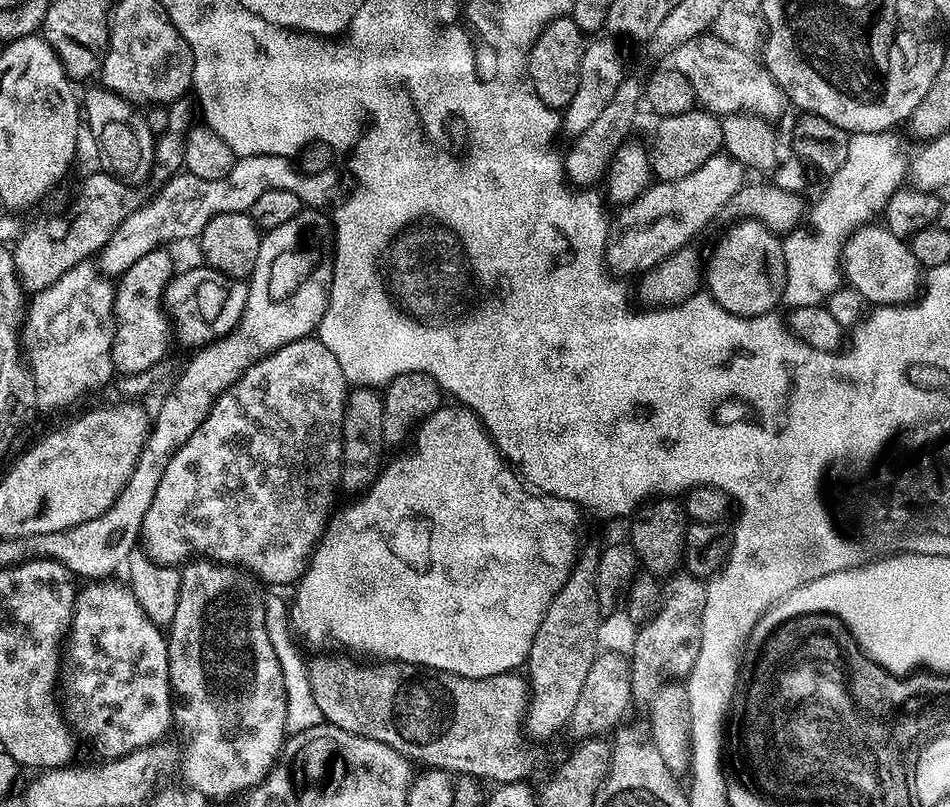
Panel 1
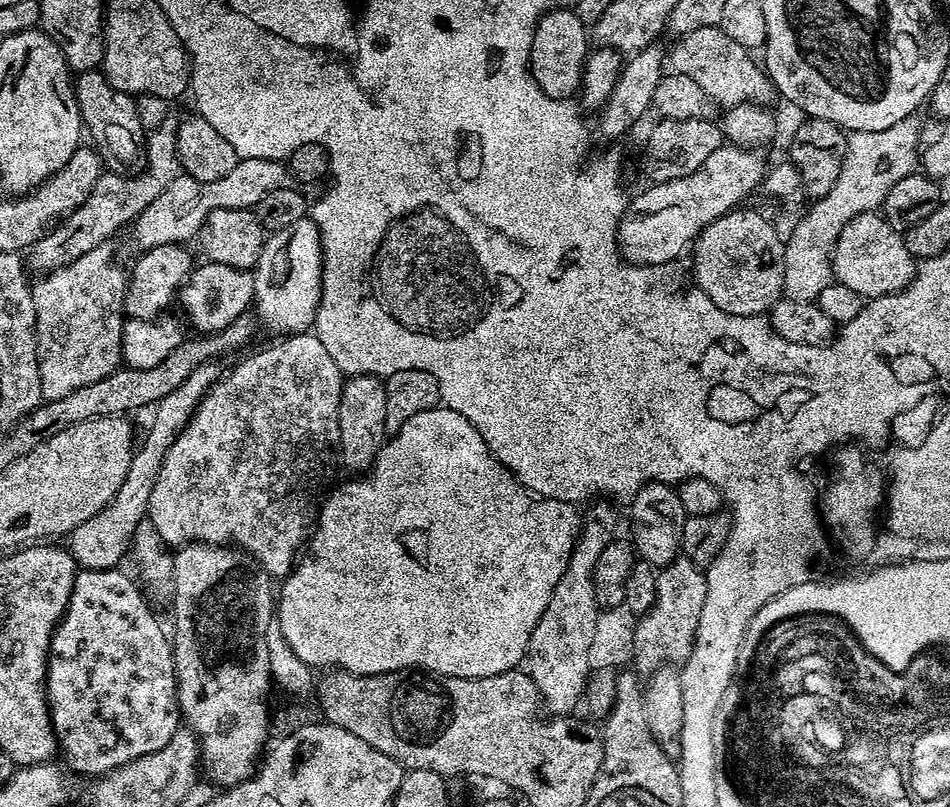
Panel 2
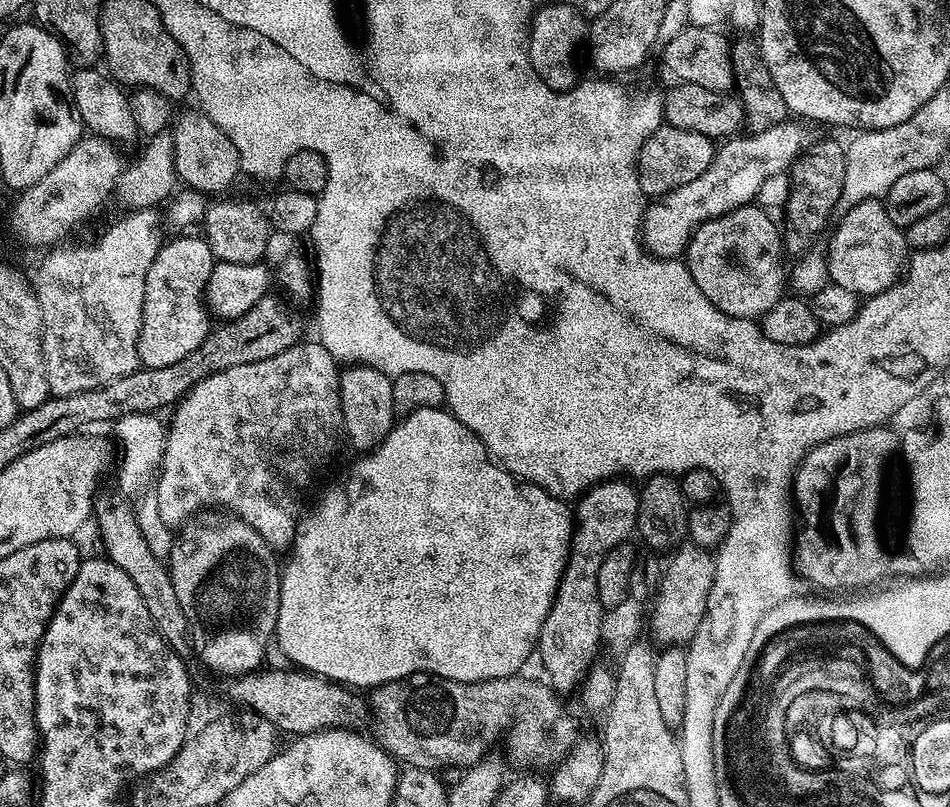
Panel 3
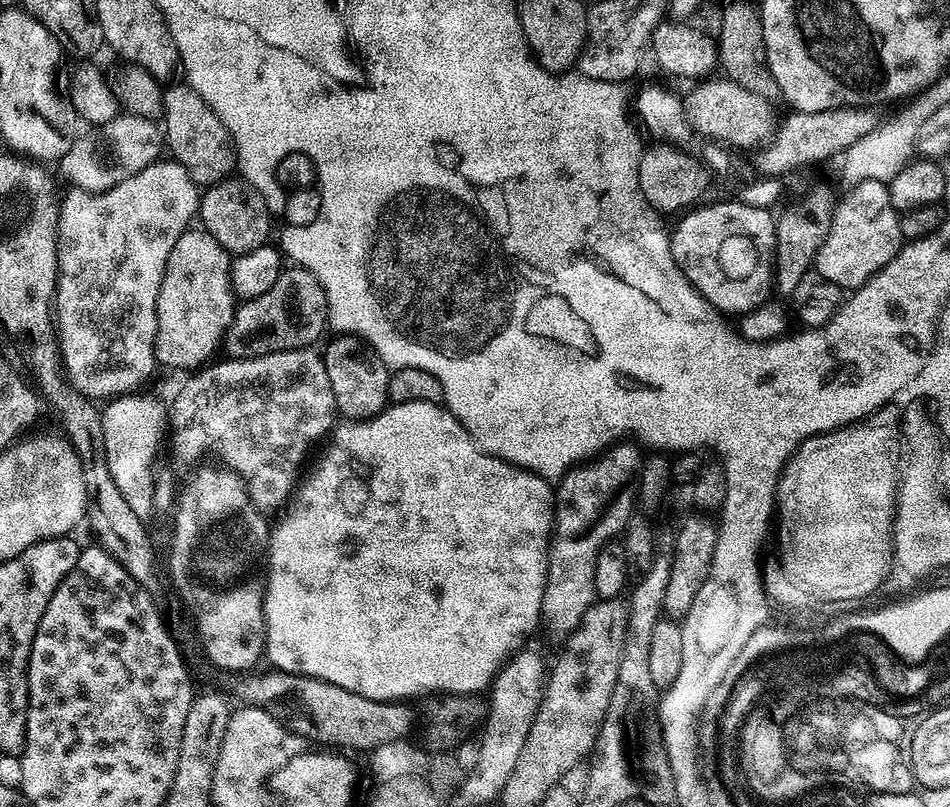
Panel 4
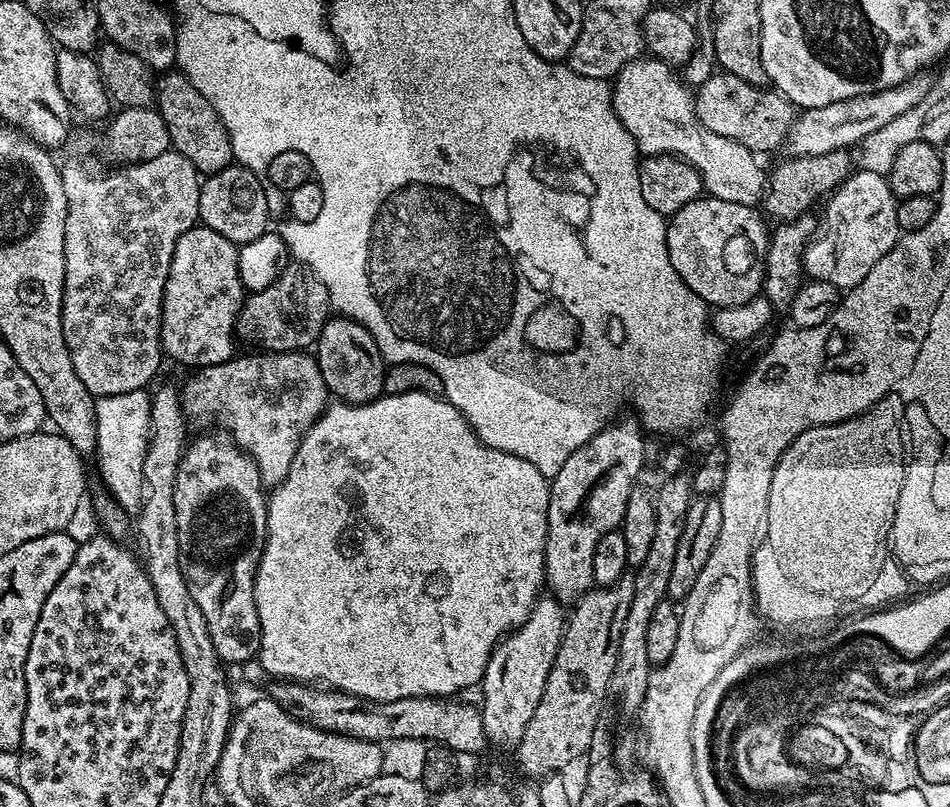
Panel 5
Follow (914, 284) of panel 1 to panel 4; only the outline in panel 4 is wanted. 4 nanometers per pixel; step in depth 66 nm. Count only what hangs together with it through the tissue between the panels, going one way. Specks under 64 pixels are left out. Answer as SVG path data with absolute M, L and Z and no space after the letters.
M867 180L861 184L853 184L847 189L845 196L839 197L834 218L830 222L830 234L826 234L826 242L818 250L814 261L815 271L820 271L819 279L829 284L836 284L845 290L861 288L871 276L883 272L886 262L898 254L902 237L900 235L900 216L890 202L887 183L883 180Z

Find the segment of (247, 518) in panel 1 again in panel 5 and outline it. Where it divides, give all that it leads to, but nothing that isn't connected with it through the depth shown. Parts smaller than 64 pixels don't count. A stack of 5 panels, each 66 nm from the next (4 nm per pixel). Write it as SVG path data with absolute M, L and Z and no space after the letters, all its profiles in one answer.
M304 350L256 355L260 356L237 355L224 364L201 367L197 371L200 373L182 388L182 408L189 417L197 416L200 420L216 420L219 416L229 416L232 419L232 439L256 463L261 481L265 485L275 486L286 478L304 435L323 416L330 403L330 393L315 355Z

